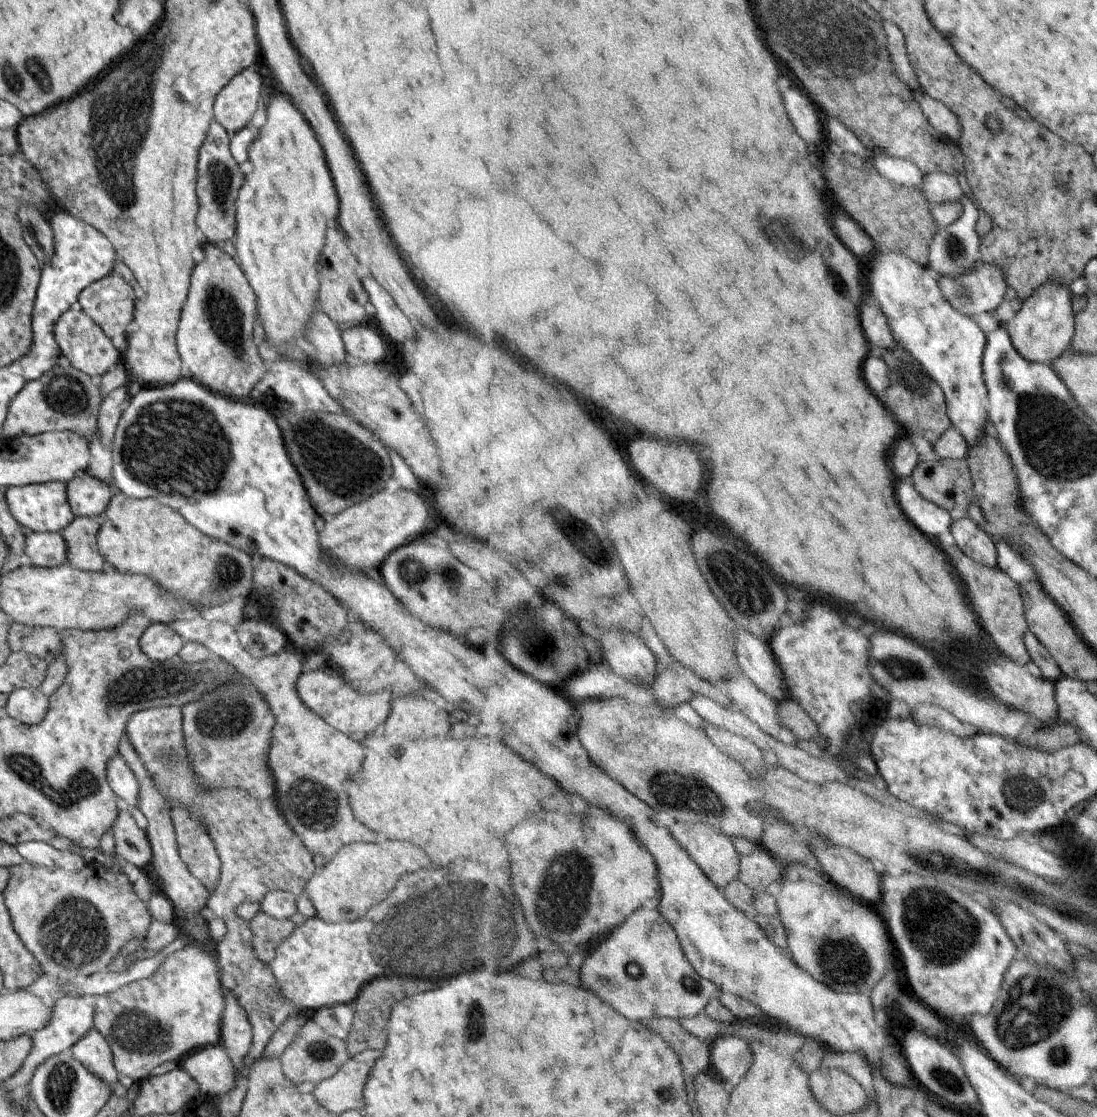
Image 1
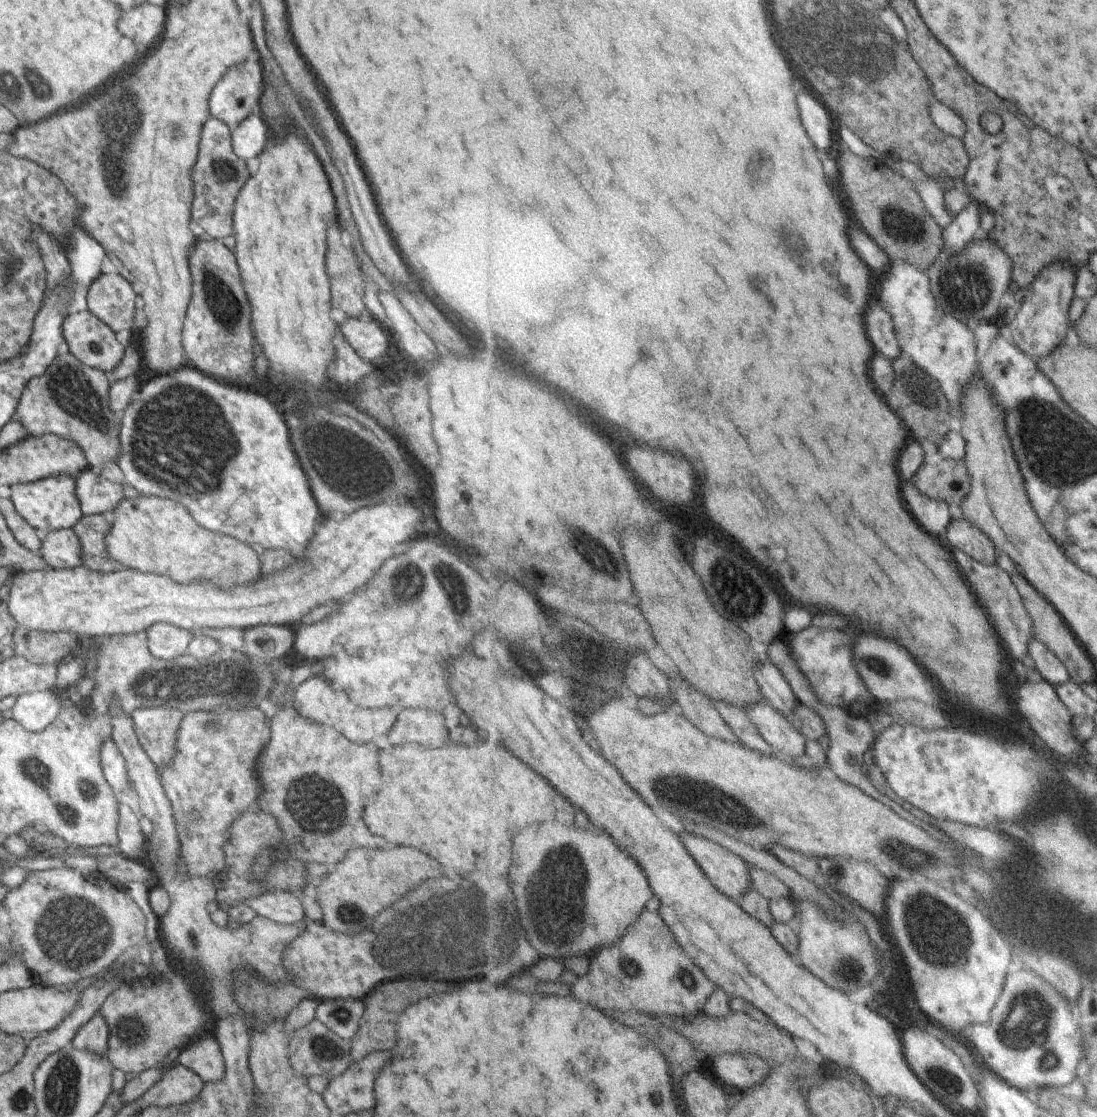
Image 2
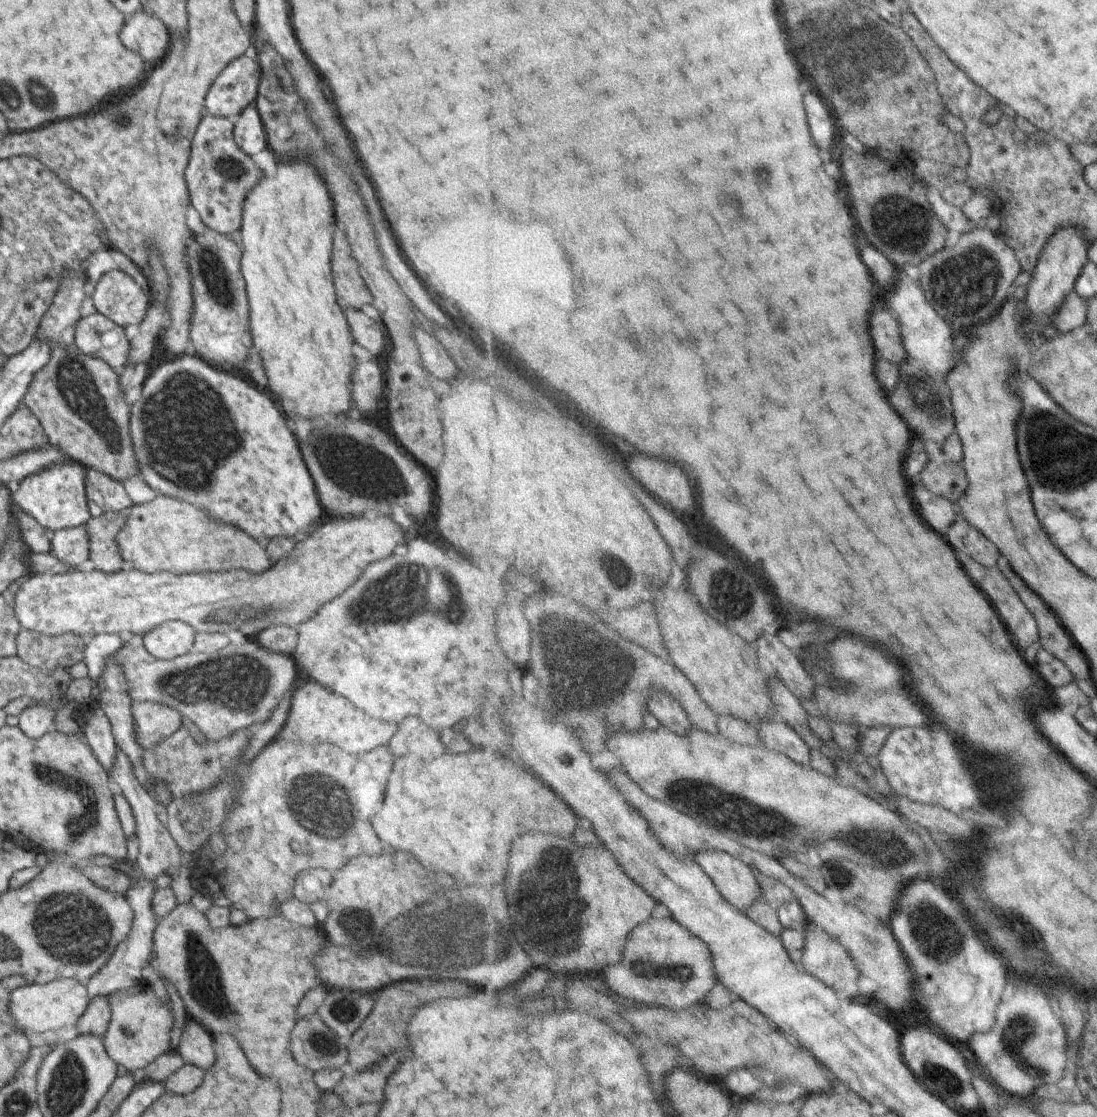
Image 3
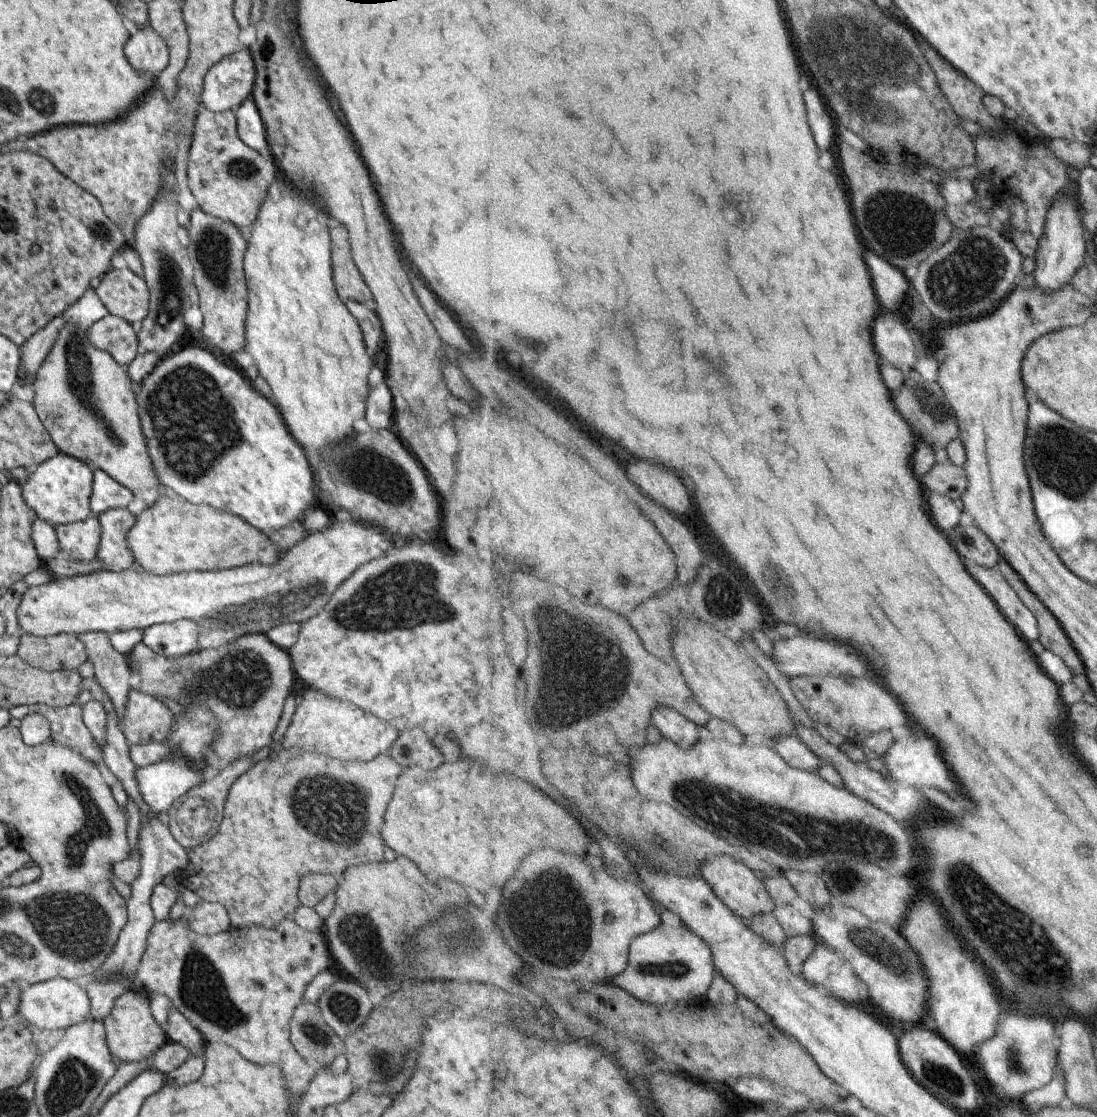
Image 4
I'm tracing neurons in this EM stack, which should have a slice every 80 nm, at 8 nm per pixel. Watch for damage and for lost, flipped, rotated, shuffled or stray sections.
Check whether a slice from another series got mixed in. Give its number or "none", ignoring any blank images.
none

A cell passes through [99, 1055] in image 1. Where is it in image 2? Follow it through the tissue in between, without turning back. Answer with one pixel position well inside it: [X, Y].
[92, 1035]

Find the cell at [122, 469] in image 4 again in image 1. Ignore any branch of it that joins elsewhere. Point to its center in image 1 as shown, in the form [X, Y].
[64, 400]

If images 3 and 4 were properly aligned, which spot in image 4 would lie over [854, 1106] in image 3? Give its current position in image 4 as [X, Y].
[854, 1106]

